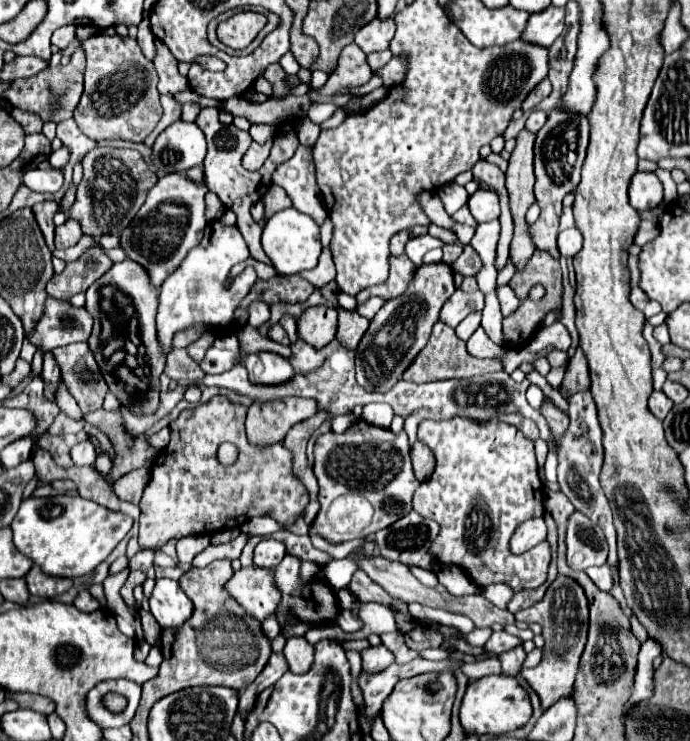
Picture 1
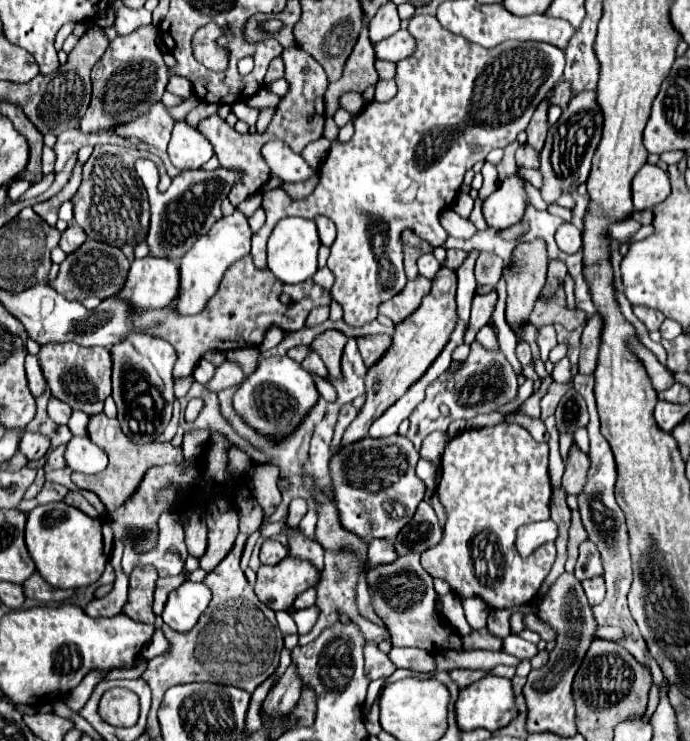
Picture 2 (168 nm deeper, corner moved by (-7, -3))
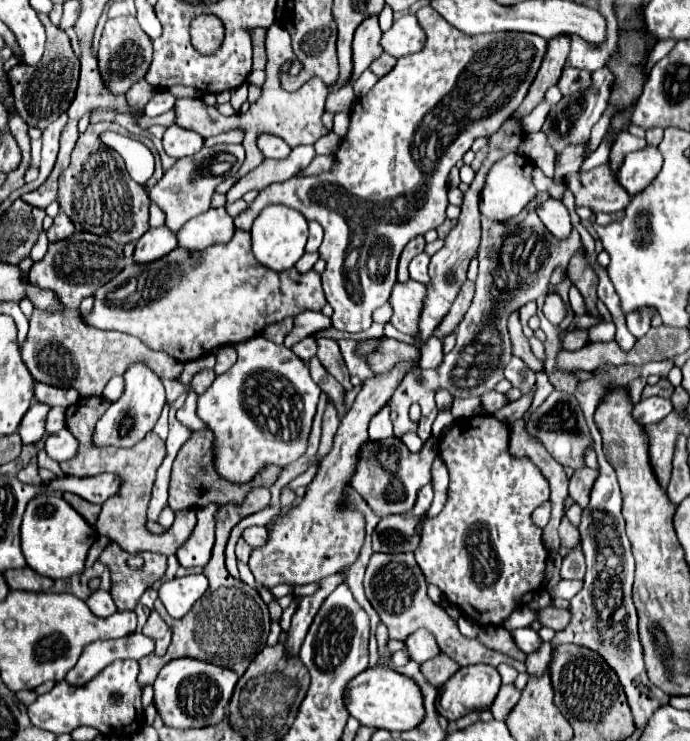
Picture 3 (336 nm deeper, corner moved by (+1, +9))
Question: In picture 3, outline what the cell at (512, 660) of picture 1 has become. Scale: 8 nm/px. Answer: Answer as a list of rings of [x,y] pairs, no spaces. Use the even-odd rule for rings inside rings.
[[[506,684],[506,686],[500,688],[500,692],[498,692],[498,696],[496,696],[490,712],[494,714],[496,720],[506,720],[508,712],[514,708],[514,704],[518,702],[518,698],[520,698],[520,690],[514,684]]]

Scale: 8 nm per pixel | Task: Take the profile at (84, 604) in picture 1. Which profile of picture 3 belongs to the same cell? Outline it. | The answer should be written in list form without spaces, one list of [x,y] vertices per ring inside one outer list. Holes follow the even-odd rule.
[[[94,590],[90,594],[90,598],[86,600],[86,604],[96,616],[110,616],[110,614],[118,612],[114,606],[114,600],[112,600],[112,594],[108,590]]]

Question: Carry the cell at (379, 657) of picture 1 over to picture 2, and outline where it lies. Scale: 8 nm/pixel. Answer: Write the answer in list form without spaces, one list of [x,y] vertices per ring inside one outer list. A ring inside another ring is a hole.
[[[394,646],[388,656],[396,668],[406,668],[414,672],[434,672],[436,670],[434,656],[420,648],[396,648]]]

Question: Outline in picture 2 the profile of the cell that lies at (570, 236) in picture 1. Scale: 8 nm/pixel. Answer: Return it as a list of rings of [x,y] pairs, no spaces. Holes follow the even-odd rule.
[[[564,222],[564,224],[556,230],[554,238],[556,238],[558,248],[560,248],[562,252],[566,252],[566,254],[574,254],[574,252],[578,252],[578,250],[582,248],[582,232],[580,232],[574,224]]]

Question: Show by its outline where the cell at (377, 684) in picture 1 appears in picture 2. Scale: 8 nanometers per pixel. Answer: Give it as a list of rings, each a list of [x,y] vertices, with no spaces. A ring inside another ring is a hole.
[[[368,642],[366,648],[364,648],[364,652],[366,652],[364,654],[366,656],[366,676],[370,680],[390,676],[396,670],[396,666],[390,662],[390,658],[386,654],[382,654],[376,644]]]

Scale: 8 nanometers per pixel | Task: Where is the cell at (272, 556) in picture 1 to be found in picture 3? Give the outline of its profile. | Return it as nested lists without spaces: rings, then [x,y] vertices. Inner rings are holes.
[[[252,526],[244,530],[244,540],[252,546],[252,548],[260,548],[268,542],[268,530],[264,526]]]

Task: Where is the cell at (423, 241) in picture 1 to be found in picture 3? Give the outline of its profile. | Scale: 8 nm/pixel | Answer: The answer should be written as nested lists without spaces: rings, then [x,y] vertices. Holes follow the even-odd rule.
[[[420,252],[420,256],[414,256],[414,260],[410,262],[410,278],[418,280],[422,284],[428,284],[428,264],[430,264],[430,256],[426,252]]]

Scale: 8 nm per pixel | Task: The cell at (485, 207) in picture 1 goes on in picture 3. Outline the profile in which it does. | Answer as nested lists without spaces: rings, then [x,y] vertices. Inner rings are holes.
[[[508,154],[500,158],[486,174],[484,188],[480,192],[480,212],[492,220],[508,220],[516,216],[536,194],[532,184],[532,162],[520,154]]]

